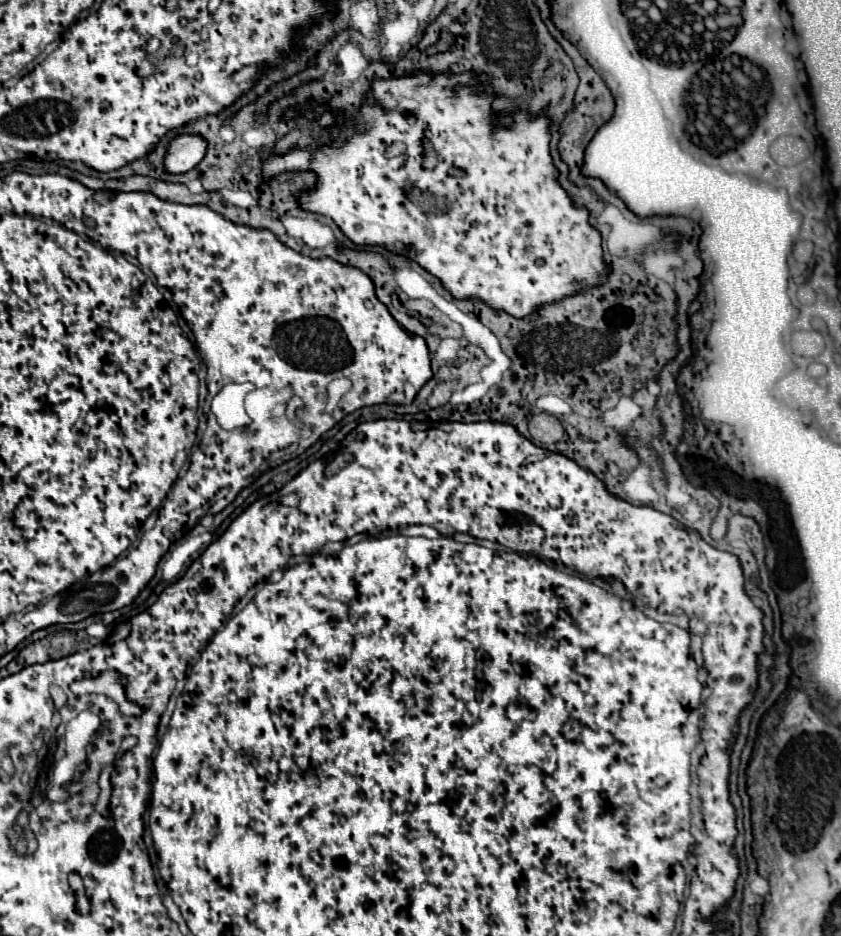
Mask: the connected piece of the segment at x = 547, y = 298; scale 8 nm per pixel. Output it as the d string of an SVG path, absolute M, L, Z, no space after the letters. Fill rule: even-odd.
M408 74L406 78L388 78L388 80L374 78L370 84L370 94L362 100L362 106L358 108L356 116L350 116L344 110L338 110L338 112L330 110L330 114L336 118L336 122L330 126L330 144L318 146L316 150L296 146L284 154L268 156L262 162L262 178L264 178L264 182L268 182L280 172L314 172L316 186L310 190L304 190L298 196L298 206L302 210L332 218L336 222L336 226L344 232L344 236L348 236L358 246L382 246L388 252L402 254L402 256L410 258L412 262L416 262L418 266L428 270L432 276L436 276L456 300L478 298L480 302L494 306L494 310L506 310L514 318L524 318L526 314L530 314L530 310L538 310L538 306L544 306L546 302L558 302L558 298L566 298L581 290L600 285L610 272L610 268L602 254L602 246L600 246L602 236L588 222L590 212L584 206L574 206L574 200L570 198L570 194L556 180L558 178L556 166L552 164L552 154L550 154L550 138L552 138L550 124L552 122L546 122L546 118L534 118L534 122L526 122L526 118L522 118L522 114L514 114L514 118L518 118L518 122L514 122L514 126L510 126L510 130L490 130L490 114L486 114L486 110L490 110L490 102L494 102L494 98L486 98L486 94L482 94L482 90L474 90L474 86L470 86L470 78L466 78L466 74L454 74L454 78L450 78L450 74ZM402 98L416 100L418 110L412 114L400 112L396 106ZM426 138L432 142L432 146L438 154L438 166L432 170L424 169L421 164L422 154L424 154L422 140L426 140ZM394 143L405 144L407 149L403 149L403 151L399 149L397 156L394 156L394 153L387 156L386 150ZM453 166L462 166L462 177L454 174L454 170L449 170L449 167Z

